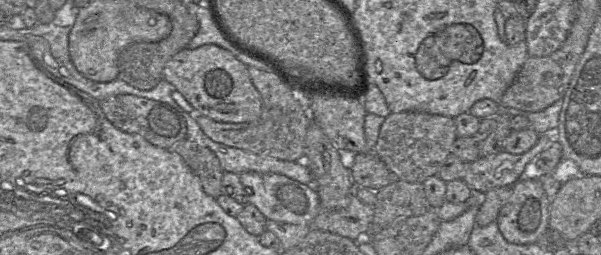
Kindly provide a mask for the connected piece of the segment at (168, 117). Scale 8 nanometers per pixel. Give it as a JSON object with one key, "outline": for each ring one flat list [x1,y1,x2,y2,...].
{"outline":[[122,94,99,101,99,104,103,114,113,126,123,132,138,134,153,146,169,149,174,143,186,139,185,119,167,103]]}

